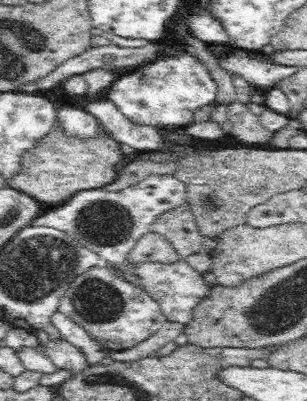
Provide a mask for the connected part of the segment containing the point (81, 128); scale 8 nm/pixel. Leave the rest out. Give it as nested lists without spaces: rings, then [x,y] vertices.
[[[63,104],[57,111],[57,123],[64,135],[70,137],[98,137],[101,125],[98,120],[83,109],[76,109],[73,104]]]

